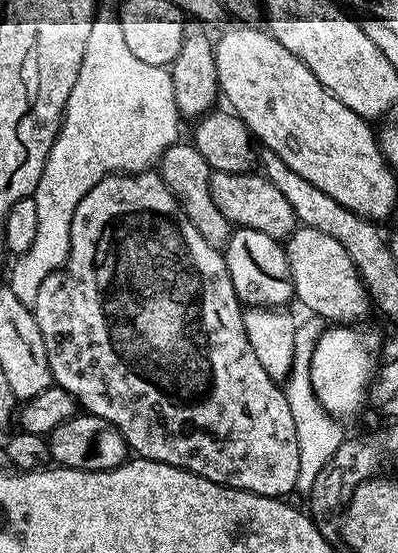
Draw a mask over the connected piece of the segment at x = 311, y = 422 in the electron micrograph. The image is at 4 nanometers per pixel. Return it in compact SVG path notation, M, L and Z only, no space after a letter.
M302 305L296 306L296 308L293 311L296 320L293 363L285 380L285 390L289 401L289 410L293 412L293 425L297 425L297 453L299 454L297 488L300 492L307 493L310 492L317 473L321 473L321 469L325 469L325 465L342 445L345 432L343 432L342 425L339 424L342 422L336 416L330 415L323 407L323 402L320 401L311 380L313 353L317 341L324 333L325 321L320 315L315 315L314 312L307 310Z

